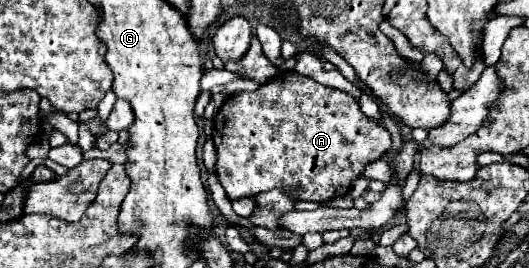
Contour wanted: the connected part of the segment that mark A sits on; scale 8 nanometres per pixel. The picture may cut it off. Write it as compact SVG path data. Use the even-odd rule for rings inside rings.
M282 72L268 84L262 84L256 92L230 94L214 116L212 140L218 154L216 176L226 190L228 200L240 200L272 188L284 188L286 192L292 192L296 200L326 202L348 194L352 180L362 176L364 168L382 158L392 146L390 132L368 120L350 94L322 86L296 72Z

